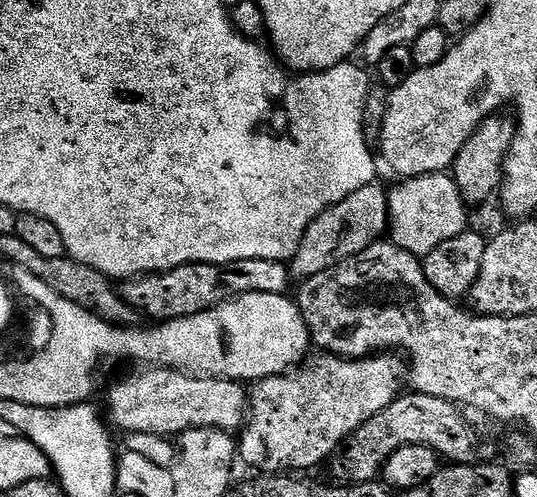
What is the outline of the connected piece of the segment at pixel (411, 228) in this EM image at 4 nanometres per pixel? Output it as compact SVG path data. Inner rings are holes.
M431 172L429 176L404 178L399 183L396 189L388 192L388 228L391 243L402 250L423 258L434 246L442 246L442 242L462 234L469 227L469 209L451 175Z

